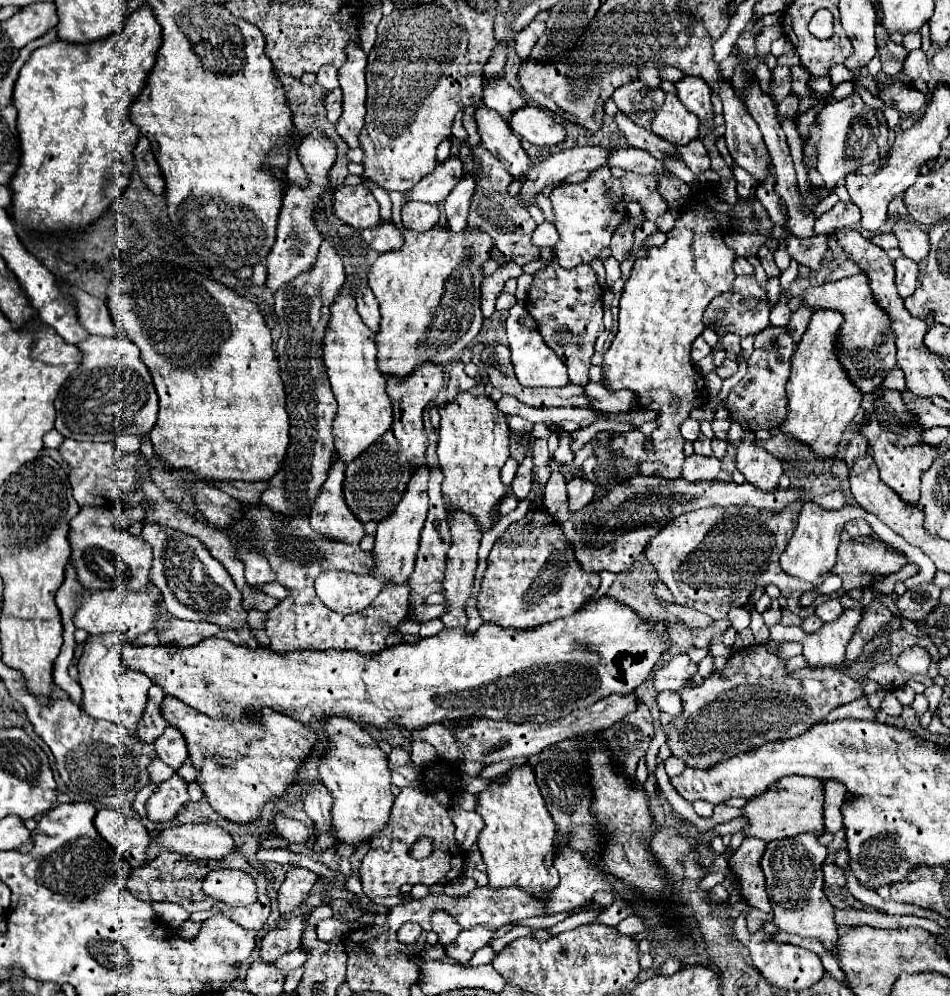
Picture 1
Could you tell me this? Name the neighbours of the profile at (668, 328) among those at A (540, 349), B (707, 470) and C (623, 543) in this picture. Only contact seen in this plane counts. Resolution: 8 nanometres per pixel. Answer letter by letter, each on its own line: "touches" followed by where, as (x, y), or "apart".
A: apart
B: touches (682, 466)
C: touches (667, 479)

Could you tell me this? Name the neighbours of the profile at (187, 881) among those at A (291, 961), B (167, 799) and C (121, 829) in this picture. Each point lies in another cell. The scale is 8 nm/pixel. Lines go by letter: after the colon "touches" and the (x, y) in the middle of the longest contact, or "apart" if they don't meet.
A: apart
B: apart
C: touches (142, 865)

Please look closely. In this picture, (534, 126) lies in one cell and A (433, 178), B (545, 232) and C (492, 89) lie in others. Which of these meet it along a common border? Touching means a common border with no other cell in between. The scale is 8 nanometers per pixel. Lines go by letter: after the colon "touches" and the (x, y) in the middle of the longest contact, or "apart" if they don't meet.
A: apart
B: apart
C: touches (515, 110)

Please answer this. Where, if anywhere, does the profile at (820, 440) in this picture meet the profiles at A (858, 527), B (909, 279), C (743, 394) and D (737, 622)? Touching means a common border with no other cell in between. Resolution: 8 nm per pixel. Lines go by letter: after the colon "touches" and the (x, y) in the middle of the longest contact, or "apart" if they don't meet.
A: apart
B: apart
C: touches (785, 386)
D: apart

